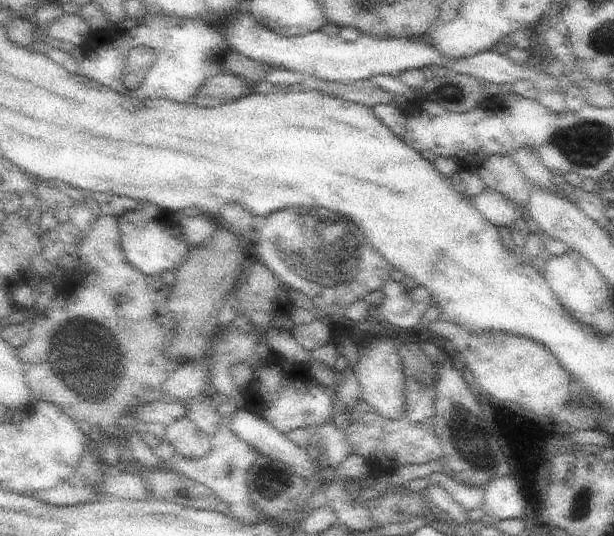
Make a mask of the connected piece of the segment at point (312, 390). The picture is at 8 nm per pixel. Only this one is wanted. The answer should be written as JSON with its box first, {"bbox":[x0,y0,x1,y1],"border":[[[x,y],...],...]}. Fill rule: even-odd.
{"bbox":[245,353,340,435],"border":[[[270,353],[269,358],[265,366],[255,371],[247,386],[245,409],[262,416],[273,428],[285,435],[295,428],[338,422],[340,413],[335,407],[335,399],[340,398],[338,386],[324,386],[311,375],[313,370],[307,370],[305,366],[293,366],[288,361],[285,363],[281,360],[281,356],[274,353]]]}

